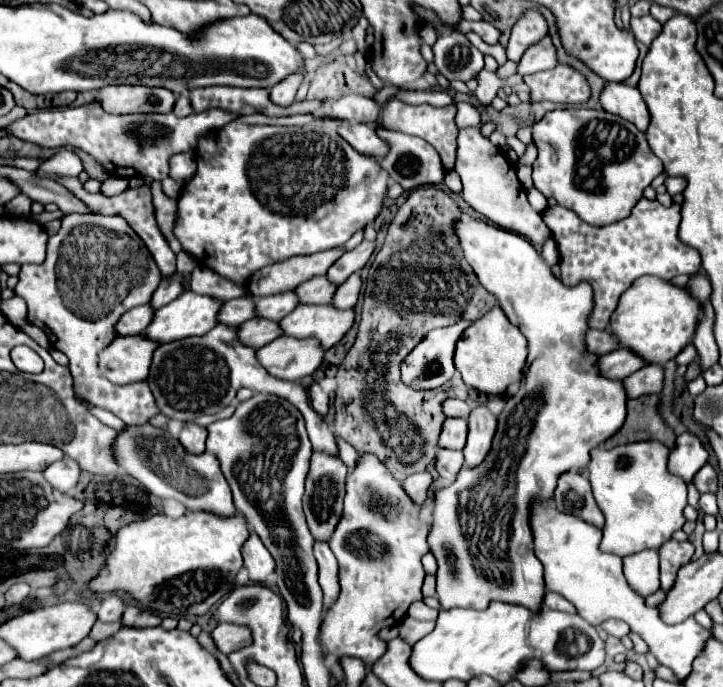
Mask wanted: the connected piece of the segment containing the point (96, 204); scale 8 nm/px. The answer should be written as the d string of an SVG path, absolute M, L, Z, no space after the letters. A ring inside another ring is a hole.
M36 170L36 176L38 178L50 178L54 182L58 182L60 186L64 186L66 190L70 190L74 196L78 196L82 202L86 202L92 210L100 212L100 214L116 214L116 216L122 216L130 228L142 238L142 242L146 244L146 248L150 250L150 254L154 256L158 268L162 270L162 276L170 276L172 272L176 272L176 254L170 250L164 234L160 232L158 224L156 224L156 216L154 216L154 204L152 204L152 190L150 186L138 186L138 188L128 188L124 190L122 194L116 194L116 196L106 196L102 192L88 192L84 190L84 184L78 180L78 176L56 176L56 174L48 174L48 172L42 172L42 170Z

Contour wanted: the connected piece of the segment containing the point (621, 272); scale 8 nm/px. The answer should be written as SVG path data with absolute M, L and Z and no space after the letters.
M642 198L636 202L628 218L608 226L590 226L568 208L556 204L544 208L542 220L558 244L558 266L564 284L574 286L582 280L588 280L594 288L596 306L592 312L590 328L596 330L608 328L610 316L616 310L622 292L628 290L636 278L644 274L674 278L678 274L696 274L700 270L700 252L678 238L680 204L662 206L658 200Z

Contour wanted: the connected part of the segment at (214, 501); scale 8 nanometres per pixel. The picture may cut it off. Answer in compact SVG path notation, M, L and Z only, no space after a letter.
M152 424L126 426L112 444L114 460L122 472L132 474L140 484L144 484L158 498L172 498L182 502L188 510L208 510L220 516L234 516L236 508L232 504L232 494L224 474L220 472L220 462L216 456L202 452L190 454L168 430L156 428Z

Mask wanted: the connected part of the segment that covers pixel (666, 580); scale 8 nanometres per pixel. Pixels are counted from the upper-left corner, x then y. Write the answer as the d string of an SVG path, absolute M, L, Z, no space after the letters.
M668 540L658 548L660 554L660 586L668 592L674 586L678 570L690 562L694 554L694 546L690 542Z

